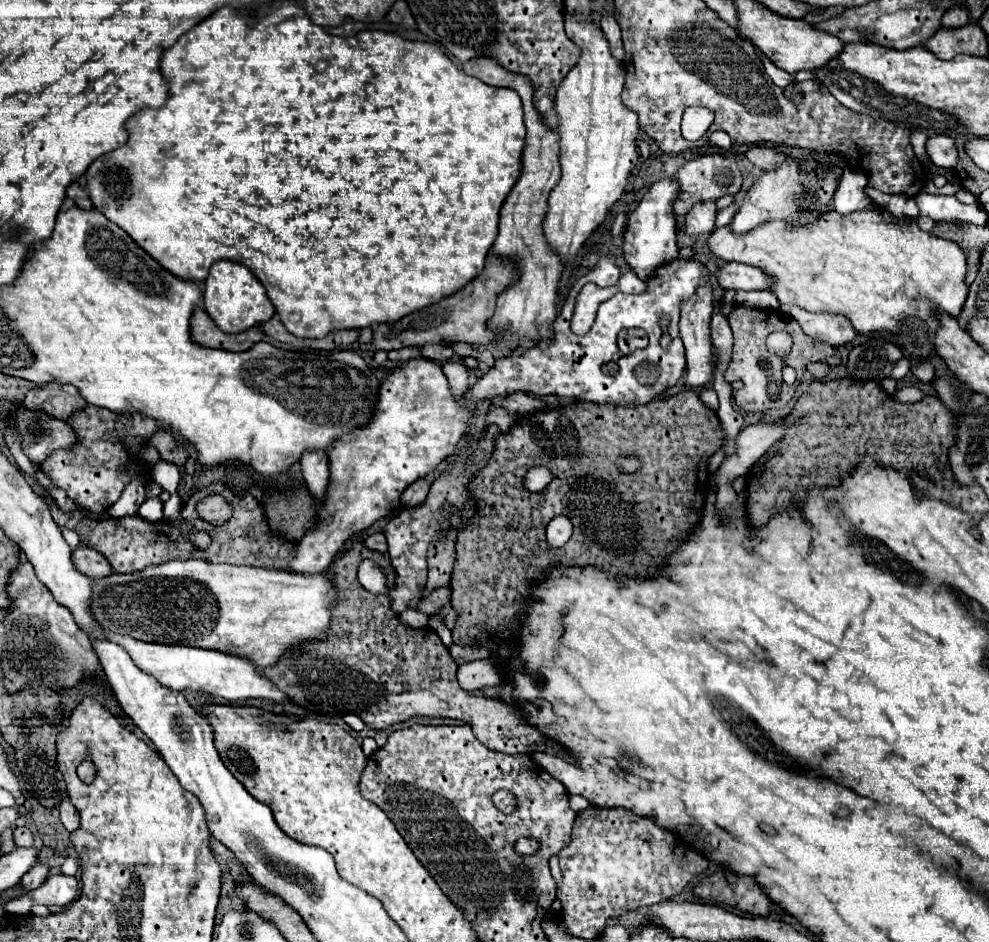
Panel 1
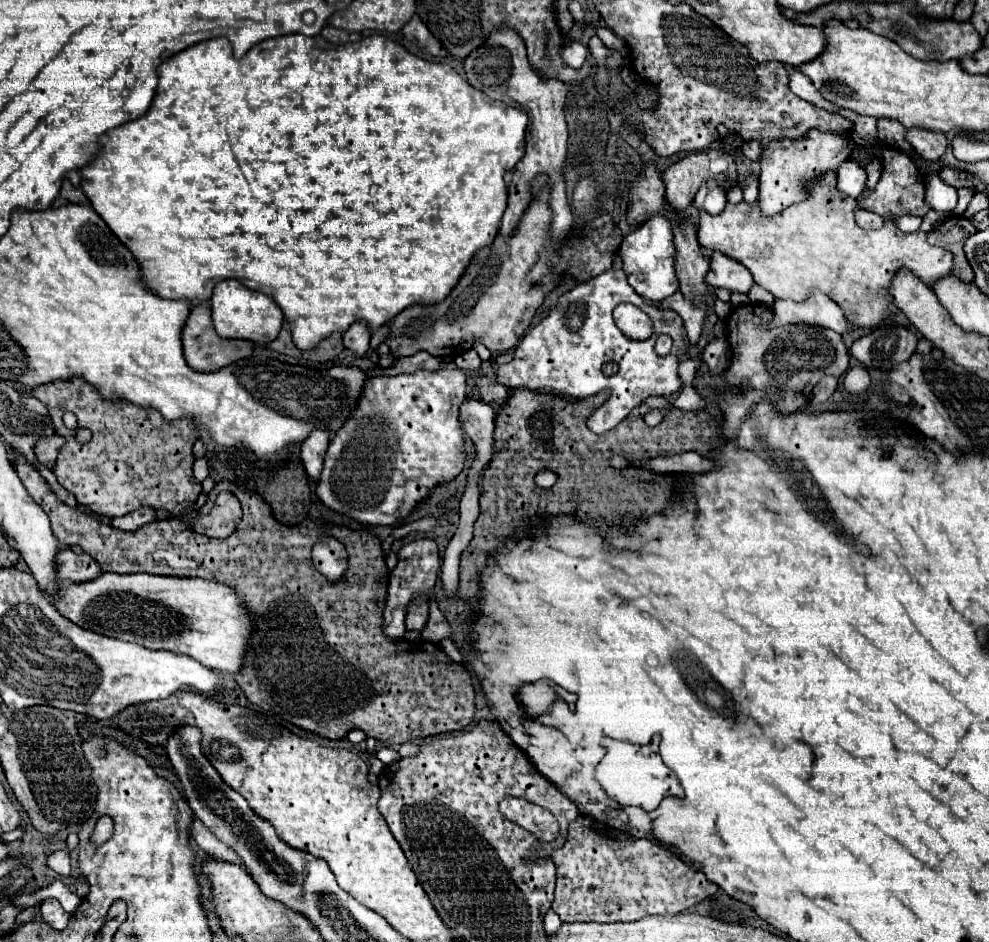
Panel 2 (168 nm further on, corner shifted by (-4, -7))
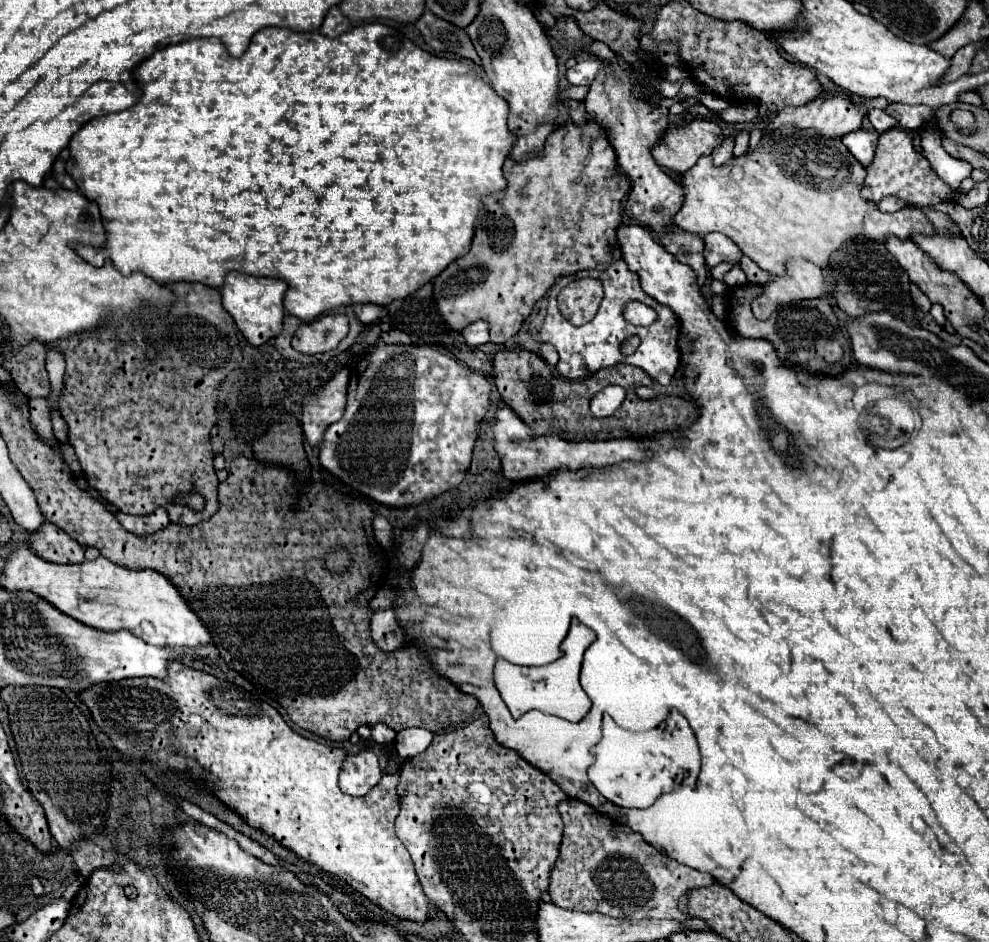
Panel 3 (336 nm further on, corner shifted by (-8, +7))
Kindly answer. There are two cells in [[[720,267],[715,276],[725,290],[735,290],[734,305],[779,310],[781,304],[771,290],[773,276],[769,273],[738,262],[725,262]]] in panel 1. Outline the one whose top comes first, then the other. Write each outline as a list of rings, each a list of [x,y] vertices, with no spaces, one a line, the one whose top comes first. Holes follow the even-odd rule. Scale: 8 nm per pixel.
[[[725,262],[715,275],[725,290],[771,291],[773,276],[759,267],[745,263]]]
[[[735,290],[734,305],[747,306],[750,309],[779,310],[781,307],[776,294],[771,291]]]

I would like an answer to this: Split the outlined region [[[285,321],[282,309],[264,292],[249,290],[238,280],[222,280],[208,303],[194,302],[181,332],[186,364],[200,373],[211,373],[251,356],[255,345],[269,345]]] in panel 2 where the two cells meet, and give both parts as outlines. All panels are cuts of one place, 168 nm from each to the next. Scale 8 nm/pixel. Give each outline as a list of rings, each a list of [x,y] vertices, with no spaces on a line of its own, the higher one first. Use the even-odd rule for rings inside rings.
[[[222,280],[213,288],[211,305],[212,321],[216,333],[225,339],[249,340],[255,345],[269,345],[278,337],[285,321],[282,309],[264,292],[249,290],[238,280]]]
[[[194,302],[181,332],[181,342],[186,364],[200,373],[211,373],[251,356],[255,343],[242,339],[225,339],[214,329],[211,305]]]

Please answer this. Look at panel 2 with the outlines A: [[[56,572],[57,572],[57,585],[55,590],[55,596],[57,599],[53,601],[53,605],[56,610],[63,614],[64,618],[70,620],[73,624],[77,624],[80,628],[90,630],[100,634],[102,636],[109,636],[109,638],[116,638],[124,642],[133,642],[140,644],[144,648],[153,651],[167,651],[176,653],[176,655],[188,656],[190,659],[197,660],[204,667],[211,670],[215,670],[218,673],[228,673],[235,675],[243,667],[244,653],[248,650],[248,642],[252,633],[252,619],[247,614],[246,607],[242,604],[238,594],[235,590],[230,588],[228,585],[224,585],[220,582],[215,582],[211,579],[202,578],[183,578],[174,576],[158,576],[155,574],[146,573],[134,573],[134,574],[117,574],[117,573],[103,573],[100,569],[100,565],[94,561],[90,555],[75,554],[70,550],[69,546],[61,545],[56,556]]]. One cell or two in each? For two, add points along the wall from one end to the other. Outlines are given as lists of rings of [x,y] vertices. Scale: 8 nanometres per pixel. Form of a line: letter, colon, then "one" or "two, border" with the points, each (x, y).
A: two, border (103, 573), (86, 581), (58, 579)

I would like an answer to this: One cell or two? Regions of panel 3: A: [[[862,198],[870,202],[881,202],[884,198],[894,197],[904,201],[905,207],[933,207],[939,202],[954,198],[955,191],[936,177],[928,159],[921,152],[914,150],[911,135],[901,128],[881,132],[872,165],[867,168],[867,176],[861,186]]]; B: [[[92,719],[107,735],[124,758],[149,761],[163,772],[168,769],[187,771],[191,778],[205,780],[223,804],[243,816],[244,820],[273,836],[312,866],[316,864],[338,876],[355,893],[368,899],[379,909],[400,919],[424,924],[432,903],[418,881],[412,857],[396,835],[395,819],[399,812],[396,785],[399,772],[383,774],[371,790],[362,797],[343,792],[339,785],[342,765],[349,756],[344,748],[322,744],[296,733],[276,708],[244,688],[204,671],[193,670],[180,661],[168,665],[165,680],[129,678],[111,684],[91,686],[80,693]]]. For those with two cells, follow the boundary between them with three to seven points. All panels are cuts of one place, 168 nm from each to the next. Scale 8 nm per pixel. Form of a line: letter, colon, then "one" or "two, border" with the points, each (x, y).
A: one
B: one

